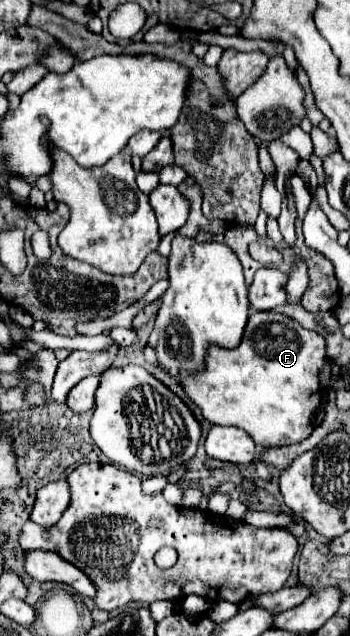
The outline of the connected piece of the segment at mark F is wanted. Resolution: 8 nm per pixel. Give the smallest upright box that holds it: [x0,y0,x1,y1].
[181,311,327,449]

